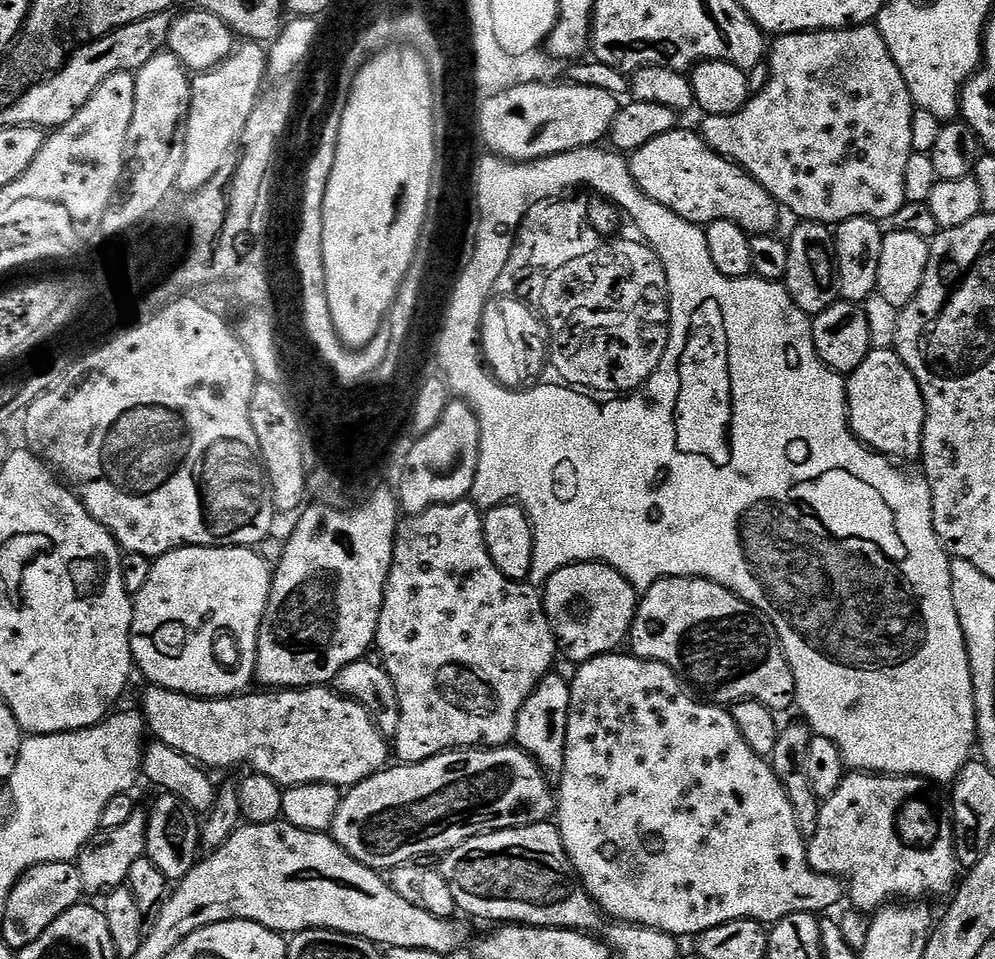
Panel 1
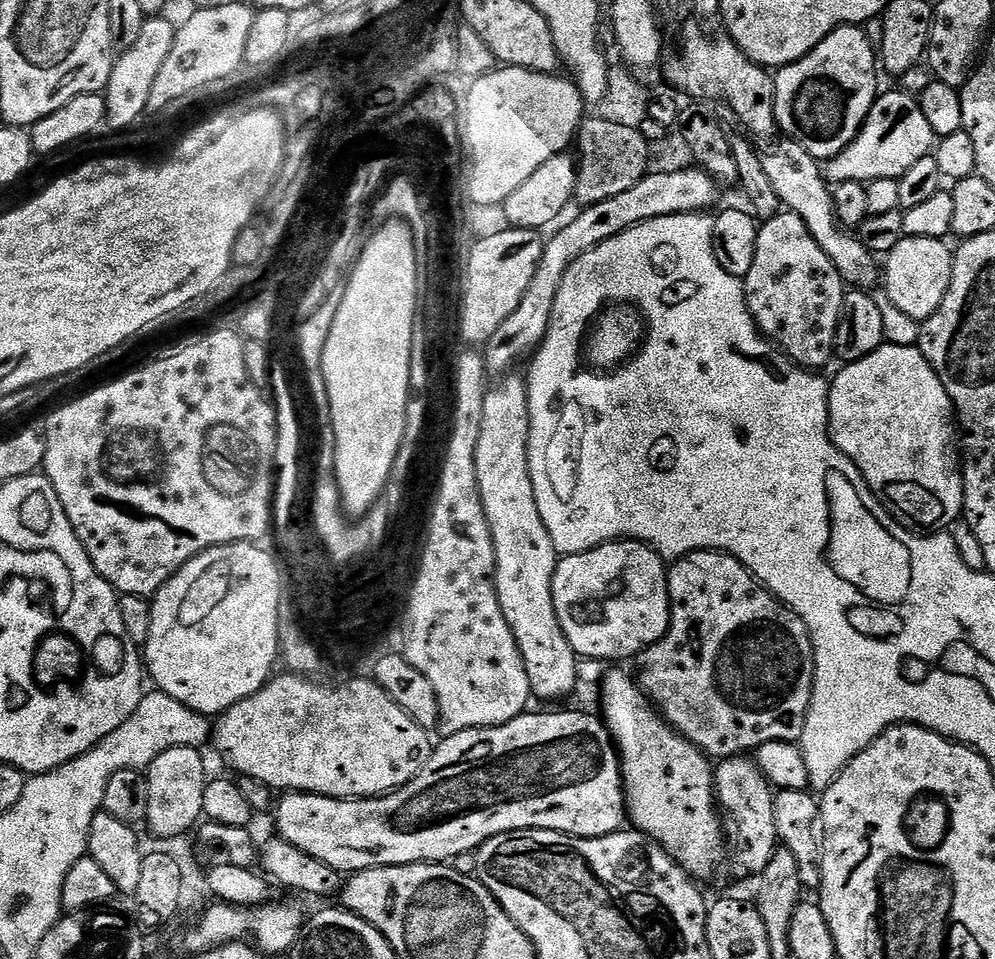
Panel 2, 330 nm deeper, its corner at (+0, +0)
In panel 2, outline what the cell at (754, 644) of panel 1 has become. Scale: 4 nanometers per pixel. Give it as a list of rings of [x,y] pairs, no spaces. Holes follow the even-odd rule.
[[[690,552],[681,556],[667,569],[666,587],[668,589],[668,602],[672,605],[672,617],[668,623],[668,632],[656,644],[651,644],[638,657],[640,663],[640,676],[638,683],[644,695],[652,701],[657,712],[664,717],[664,721],[681,736],[684,736],[701,752],[712,758],[738,756],[751,753],[761,748],[766,742],[786,742],[795,744],[800,739],[806,714],[812,697],[812,679],[814,678],[814,654],[812,653],[812,639],[802,622],[792,613],[791,608],[781,604],[747,568],[743,568],[738,561],[726,552]]]

